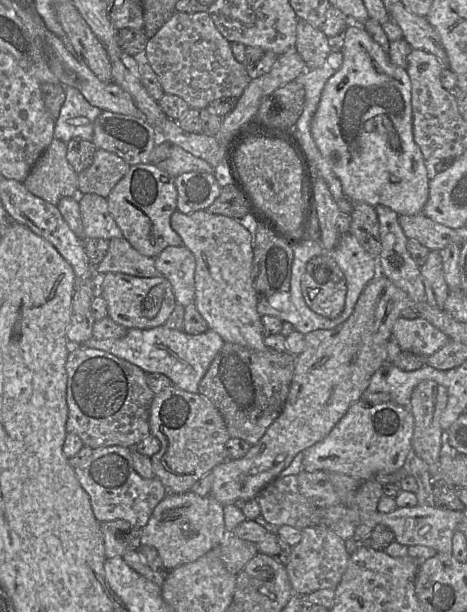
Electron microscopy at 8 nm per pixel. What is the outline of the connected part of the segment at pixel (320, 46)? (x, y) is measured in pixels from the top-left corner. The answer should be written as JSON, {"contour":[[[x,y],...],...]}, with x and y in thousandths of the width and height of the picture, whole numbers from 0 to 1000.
{"contour":[[[640,31],[632,82],[645,92],[657,113],[675,113],[709,101],[707,64],[662,36]]]}

